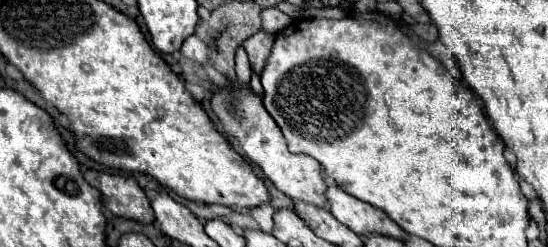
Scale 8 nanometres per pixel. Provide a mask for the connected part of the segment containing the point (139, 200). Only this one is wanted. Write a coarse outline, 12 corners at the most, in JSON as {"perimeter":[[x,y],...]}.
{"perimeter":[[88,170],[114,216],[154,222],[150,200],[132,176]]}

